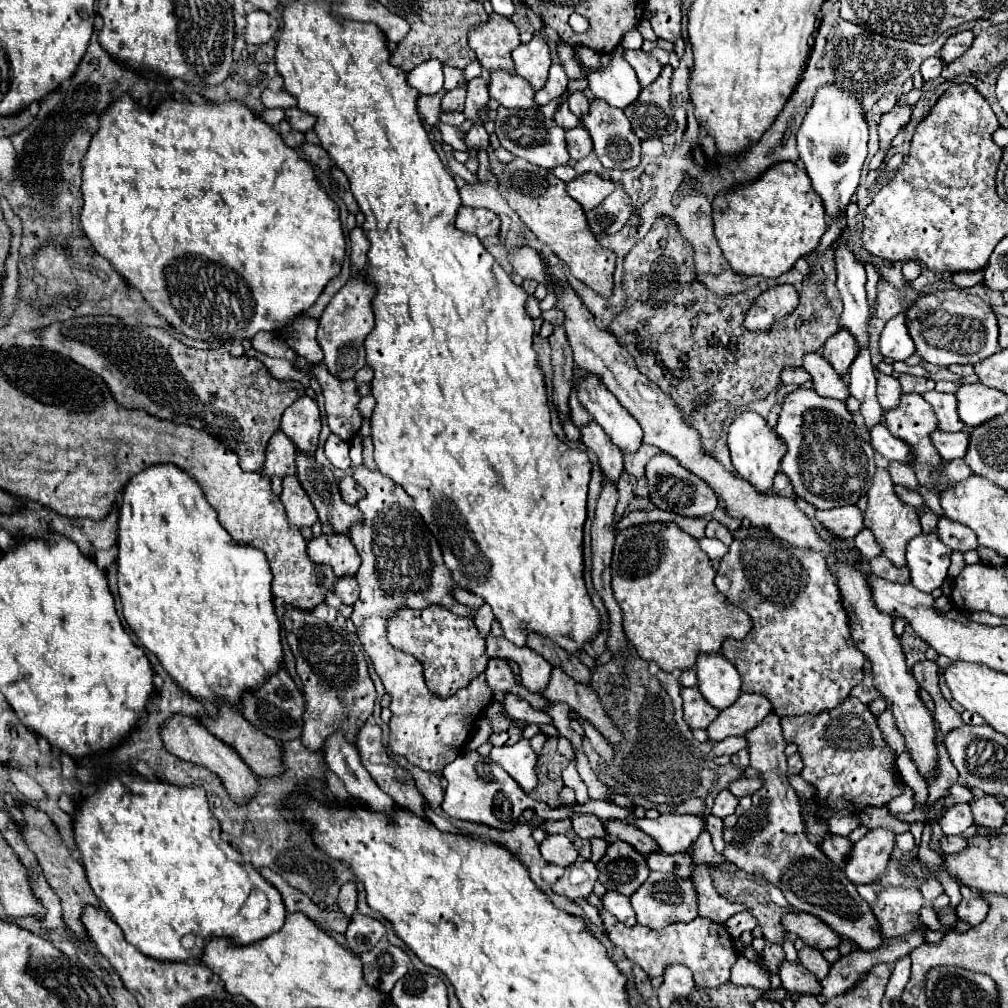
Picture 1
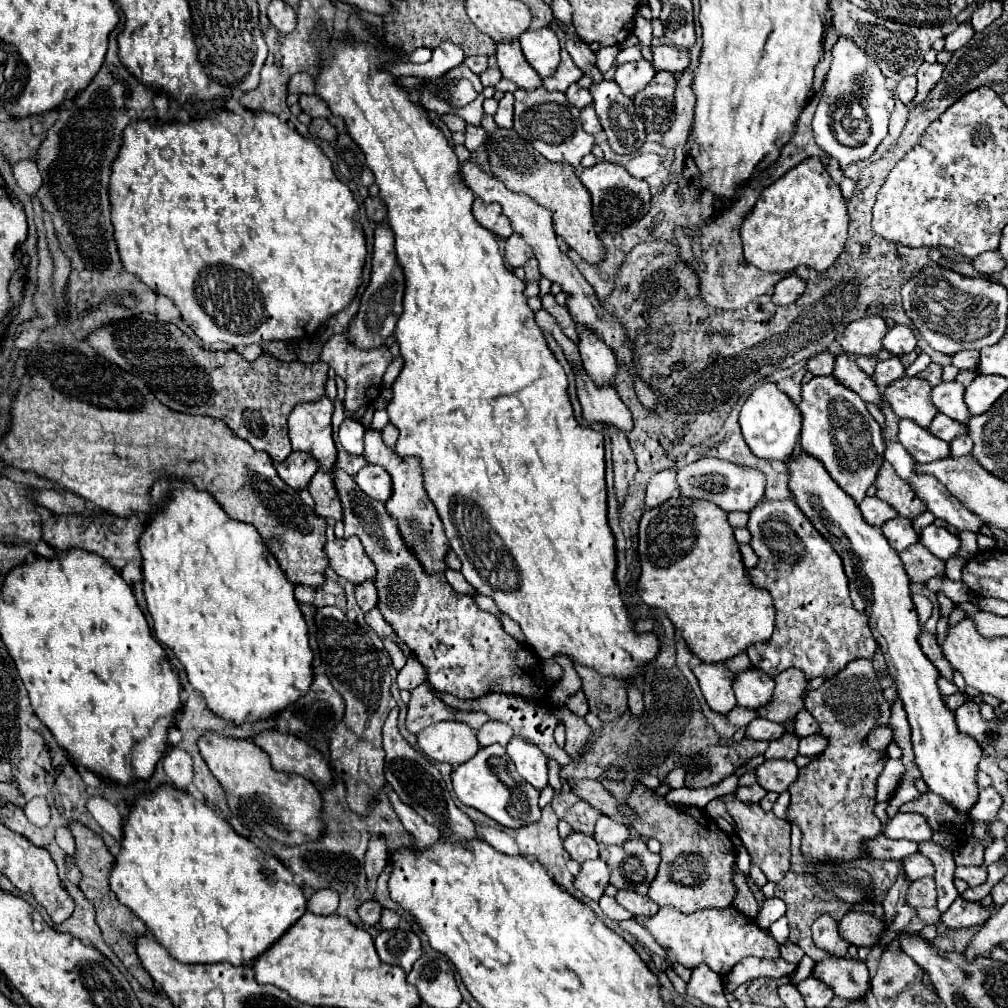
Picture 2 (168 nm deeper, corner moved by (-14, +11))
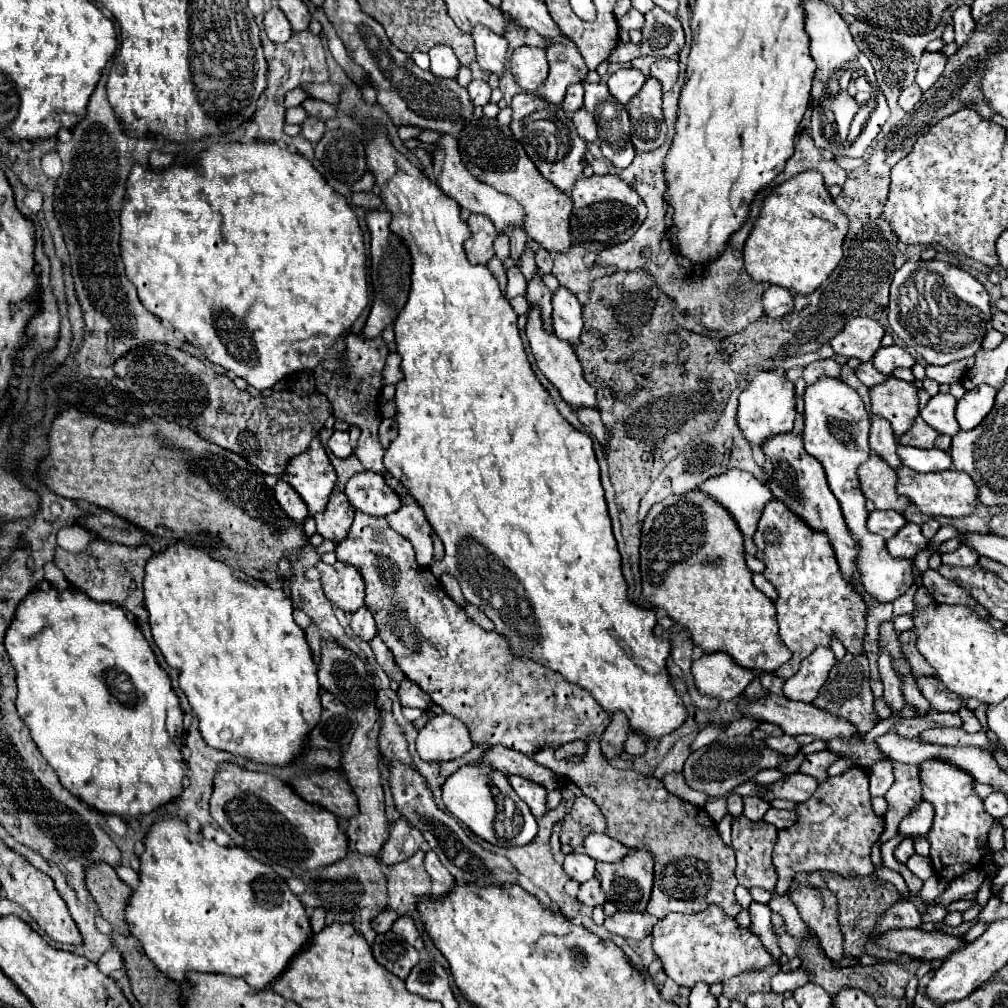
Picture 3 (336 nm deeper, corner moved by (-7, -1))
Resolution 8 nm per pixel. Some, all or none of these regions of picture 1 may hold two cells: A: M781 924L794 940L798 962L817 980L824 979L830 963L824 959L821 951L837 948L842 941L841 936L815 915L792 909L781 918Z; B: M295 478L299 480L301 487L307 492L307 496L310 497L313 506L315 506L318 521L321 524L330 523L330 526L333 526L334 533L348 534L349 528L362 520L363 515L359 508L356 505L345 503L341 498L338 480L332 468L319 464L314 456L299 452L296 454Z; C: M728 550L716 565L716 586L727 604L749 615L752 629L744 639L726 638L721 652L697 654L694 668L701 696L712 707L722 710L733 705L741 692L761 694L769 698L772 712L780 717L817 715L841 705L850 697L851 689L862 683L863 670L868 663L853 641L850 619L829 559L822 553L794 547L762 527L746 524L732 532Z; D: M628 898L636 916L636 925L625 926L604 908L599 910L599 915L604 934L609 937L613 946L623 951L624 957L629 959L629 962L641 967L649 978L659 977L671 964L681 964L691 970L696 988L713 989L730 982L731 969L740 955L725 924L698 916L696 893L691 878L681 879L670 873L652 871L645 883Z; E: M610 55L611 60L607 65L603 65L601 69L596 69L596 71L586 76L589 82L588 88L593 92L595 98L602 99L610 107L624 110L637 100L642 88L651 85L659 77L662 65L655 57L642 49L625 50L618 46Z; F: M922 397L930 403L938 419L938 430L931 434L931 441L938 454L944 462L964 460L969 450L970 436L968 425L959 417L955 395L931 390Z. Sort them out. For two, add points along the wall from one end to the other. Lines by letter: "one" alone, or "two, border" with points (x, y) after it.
A: two, border (793, 939), (795, 937), (800, 938), (820, 951)
B: one
C: two, border (721, 652), (738, 672), (741, 679), (741, 691)
D: two, border (697, 915), (690, 921), (671, 922), (660, 929), (650, 928), (639, 922), (636, 923)
E: two, border (626, 50), (623, 56), (634, 71), (641, 88)
F: two, border (938, 430), (946, 432), (967, 431)

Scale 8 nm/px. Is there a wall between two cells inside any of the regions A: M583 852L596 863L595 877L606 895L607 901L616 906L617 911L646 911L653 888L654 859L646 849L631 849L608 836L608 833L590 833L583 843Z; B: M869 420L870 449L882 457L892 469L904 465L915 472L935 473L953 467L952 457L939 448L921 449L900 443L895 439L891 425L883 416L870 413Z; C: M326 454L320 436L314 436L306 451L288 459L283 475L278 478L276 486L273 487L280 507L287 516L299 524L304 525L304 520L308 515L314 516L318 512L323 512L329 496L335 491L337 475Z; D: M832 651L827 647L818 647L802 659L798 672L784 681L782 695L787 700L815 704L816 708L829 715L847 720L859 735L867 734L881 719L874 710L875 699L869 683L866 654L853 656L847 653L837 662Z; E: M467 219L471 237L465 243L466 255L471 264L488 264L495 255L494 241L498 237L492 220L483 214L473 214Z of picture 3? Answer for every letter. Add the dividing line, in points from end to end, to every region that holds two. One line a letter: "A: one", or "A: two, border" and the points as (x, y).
A: two, border (630, 848), (618, 860), (597, 862)
B: two, border (898, 440), (895, 443), (895, 453), (901, 464)
C: two, border (282, 476), (301, 497), (309, 514)
D: two, border (837, 662), (829, 670), (827, 677), (811, 703)
E: one

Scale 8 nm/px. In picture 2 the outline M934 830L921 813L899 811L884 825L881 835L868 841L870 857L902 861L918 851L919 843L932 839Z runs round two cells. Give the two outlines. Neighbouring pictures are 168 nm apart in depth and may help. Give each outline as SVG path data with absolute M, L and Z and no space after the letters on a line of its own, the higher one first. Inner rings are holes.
M899 811L886 822L881 834L892 840L905 839L921 843L931 840L933 832L927 818L921 813Z
M882 834L867 843L870 857L898 861L902 861L905 857L917 852L918 847L919 843L913 840L892 840L882 836Z

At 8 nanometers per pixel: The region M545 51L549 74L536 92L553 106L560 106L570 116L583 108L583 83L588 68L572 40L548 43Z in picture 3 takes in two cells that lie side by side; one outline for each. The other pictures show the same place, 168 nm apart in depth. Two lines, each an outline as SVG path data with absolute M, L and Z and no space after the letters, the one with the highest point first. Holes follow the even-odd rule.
M564 39L563 43L548 43L545 51L549 74L536 92L553 106L560 106L567 88L578 82L584 83L588 68L572 40Z
M578 82L577 84L572 84L567 88L564 101L560 105L561 109L567 113L567 115L572 115L574 112L583 108L584 104L584 87L583 83Z

